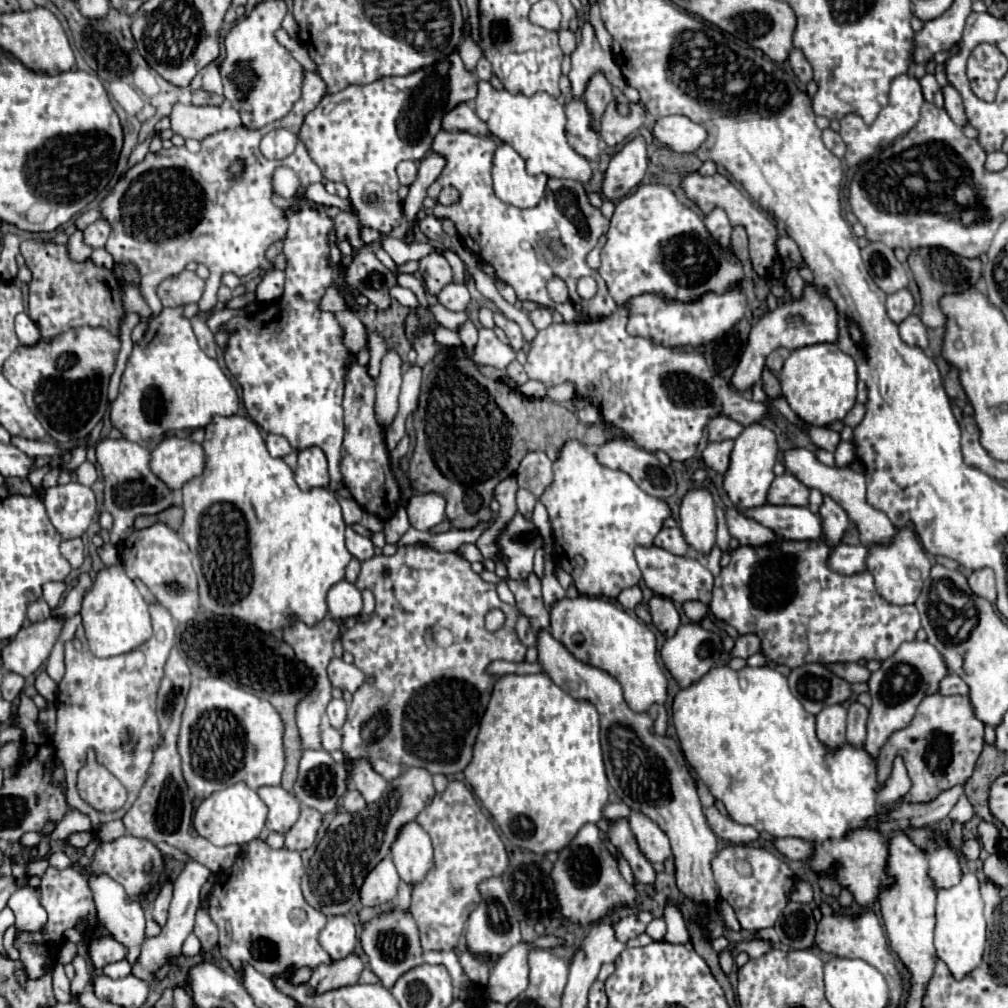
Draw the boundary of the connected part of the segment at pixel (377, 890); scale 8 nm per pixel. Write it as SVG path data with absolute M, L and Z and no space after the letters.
M390 857L382 859L368 875L366 881L362 883L360 889L360 905L362 907L374 907L382 905L386 901L392 901L396 897L396 887L398 887L398 873Z

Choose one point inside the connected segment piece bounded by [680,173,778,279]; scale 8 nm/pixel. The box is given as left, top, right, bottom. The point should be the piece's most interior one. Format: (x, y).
(708, 193)

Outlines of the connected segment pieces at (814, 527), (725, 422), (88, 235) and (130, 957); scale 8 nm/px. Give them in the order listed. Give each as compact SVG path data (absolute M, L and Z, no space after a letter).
M760 505L744 511L746 517L754 517L754 521L764 527L780 533L784 539L794 541L810 541L822 537L822 521L808 507L792 507L792 505Z
M714 417L708 423L708 441L726 441L726 439L736 439L740 433L744 431L744 427L728 417Z
M102 219L94 221L92 225L88 225L84 229L84 241L86 245L90 245L92 249L98 249L98 247L104 247L106 245L106 239L110 235L110 225Z
M90 875L90 887L92 887L92 893L94 893L100 925L106 927L116 941L120 941L122 945L126 945L126 949L128 949L126 961L134 963L138 959L138 955L140 955L140 945L146 939L146 933L144 933L146 931L146 917L144 917L142 905L138 901L130 901L126 897L124 887L120 883L116 883L114 879L106 877L106 875L100 875L100 877Z

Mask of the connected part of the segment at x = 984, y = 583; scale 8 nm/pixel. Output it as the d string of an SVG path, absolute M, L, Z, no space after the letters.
M978 569L968 577L970 589L978 595L988 599L990 603L996 601L996 585L994 585L994 571L992 569Z

